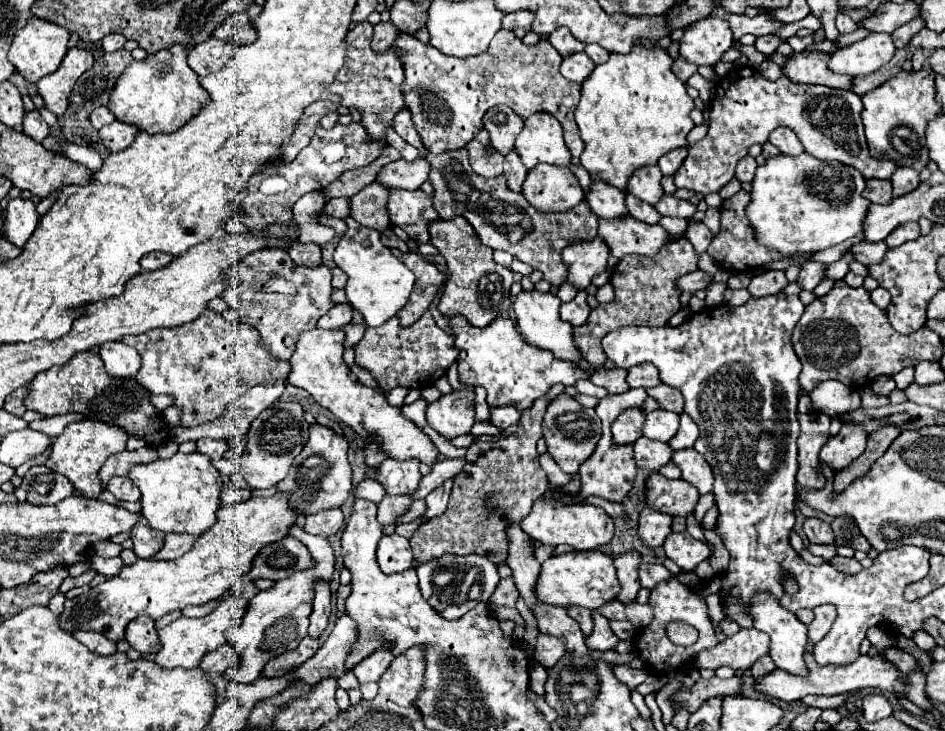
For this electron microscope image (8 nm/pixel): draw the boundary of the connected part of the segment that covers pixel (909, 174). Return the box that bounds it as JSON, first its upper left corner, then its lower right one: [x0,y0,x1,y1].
[890,167,920,197]

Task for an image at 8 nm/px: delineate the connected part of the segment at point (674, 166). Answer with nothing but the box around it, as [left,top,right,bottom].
[658,147,688,175]

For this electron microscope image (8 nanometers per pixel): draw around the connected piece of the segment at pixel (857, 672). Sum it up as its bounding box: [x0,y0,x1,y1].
[754,651,926,703]

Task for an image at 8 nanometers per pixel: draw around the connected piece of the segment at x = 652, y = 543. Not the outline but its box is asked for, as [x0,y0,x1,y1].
[638,507,672,549]

